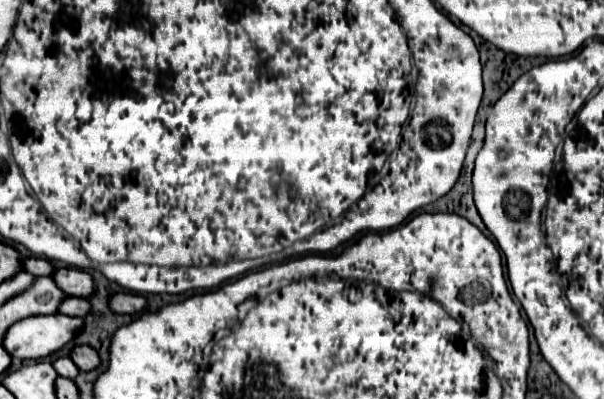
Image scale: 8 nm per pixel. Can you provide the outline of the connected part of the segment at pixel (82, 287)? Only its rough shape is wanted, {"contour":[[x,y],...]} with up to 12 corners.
{"contour":[[56,269],[56,283],[74,297],[90,297],[96,283],[80,269]]}

